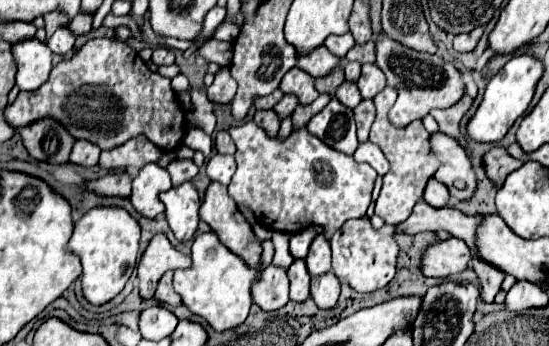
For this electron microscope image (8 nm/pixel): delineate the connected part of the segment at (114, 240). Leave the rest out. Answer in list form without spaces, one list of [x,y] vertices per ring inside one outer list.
[[[96,207],[74,225],[68,251],[72,251],[82,261],[82,295],[90,305],[104,305],[124,289],[136,267],[138,241],[140,227],[136,219],[132,219],[120,207]]]

